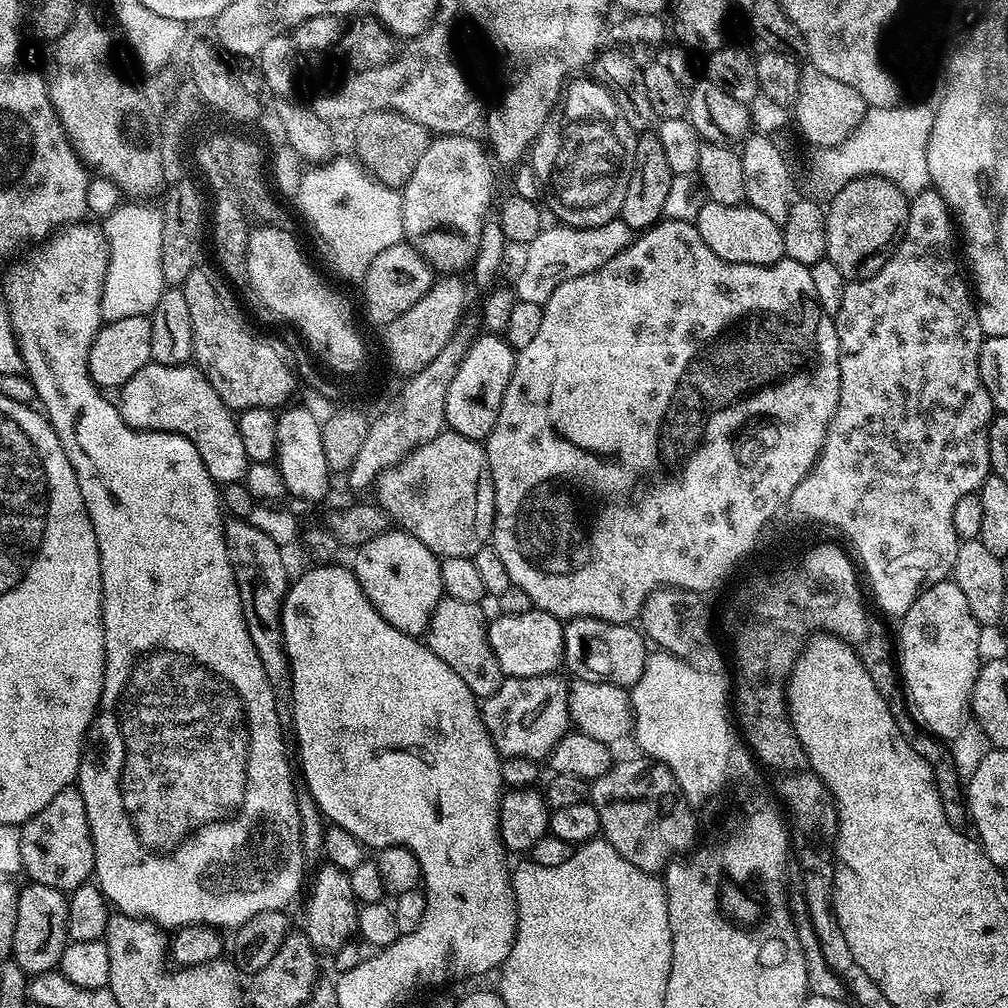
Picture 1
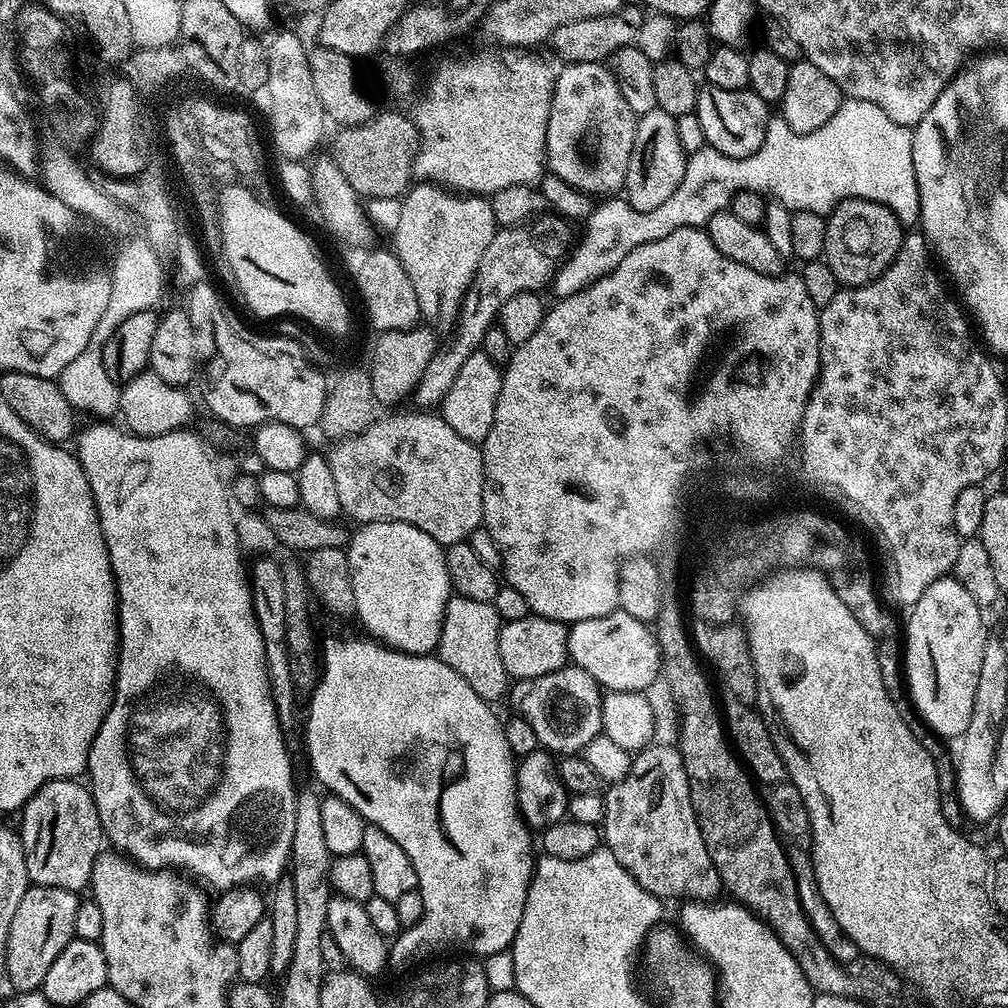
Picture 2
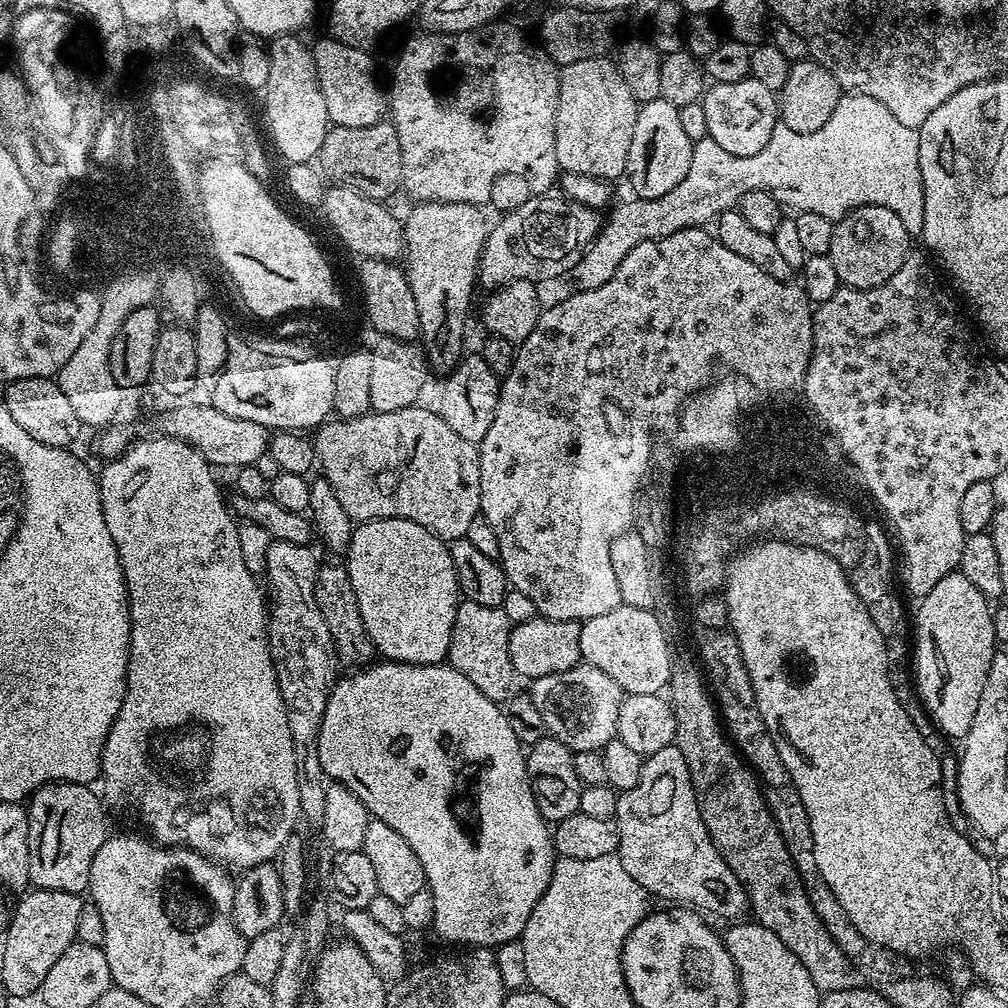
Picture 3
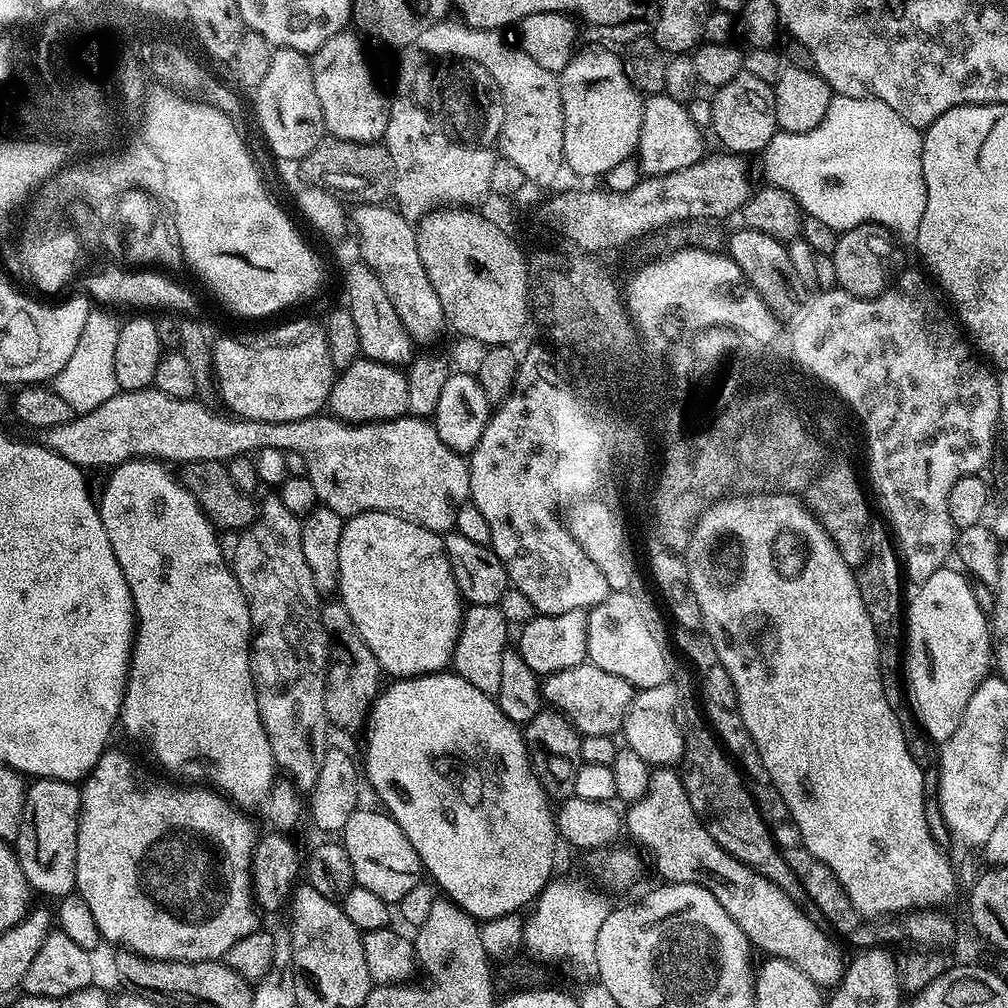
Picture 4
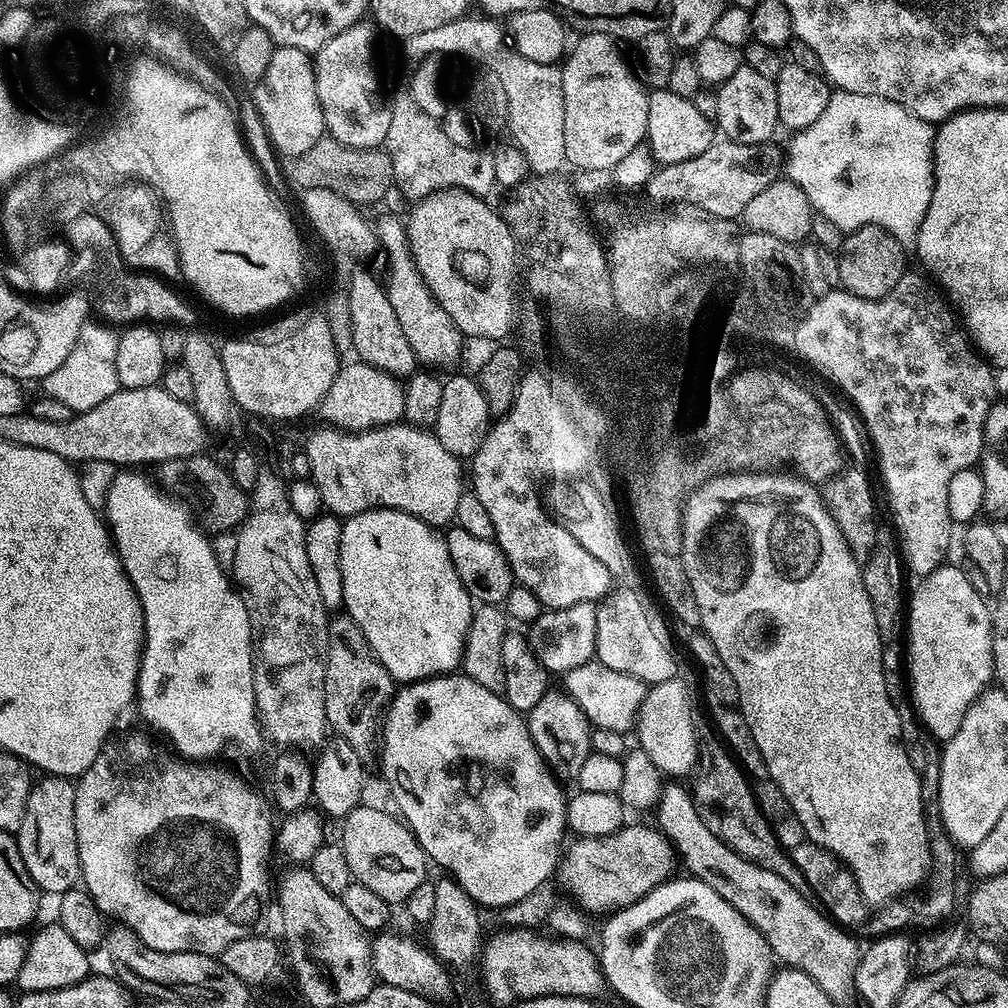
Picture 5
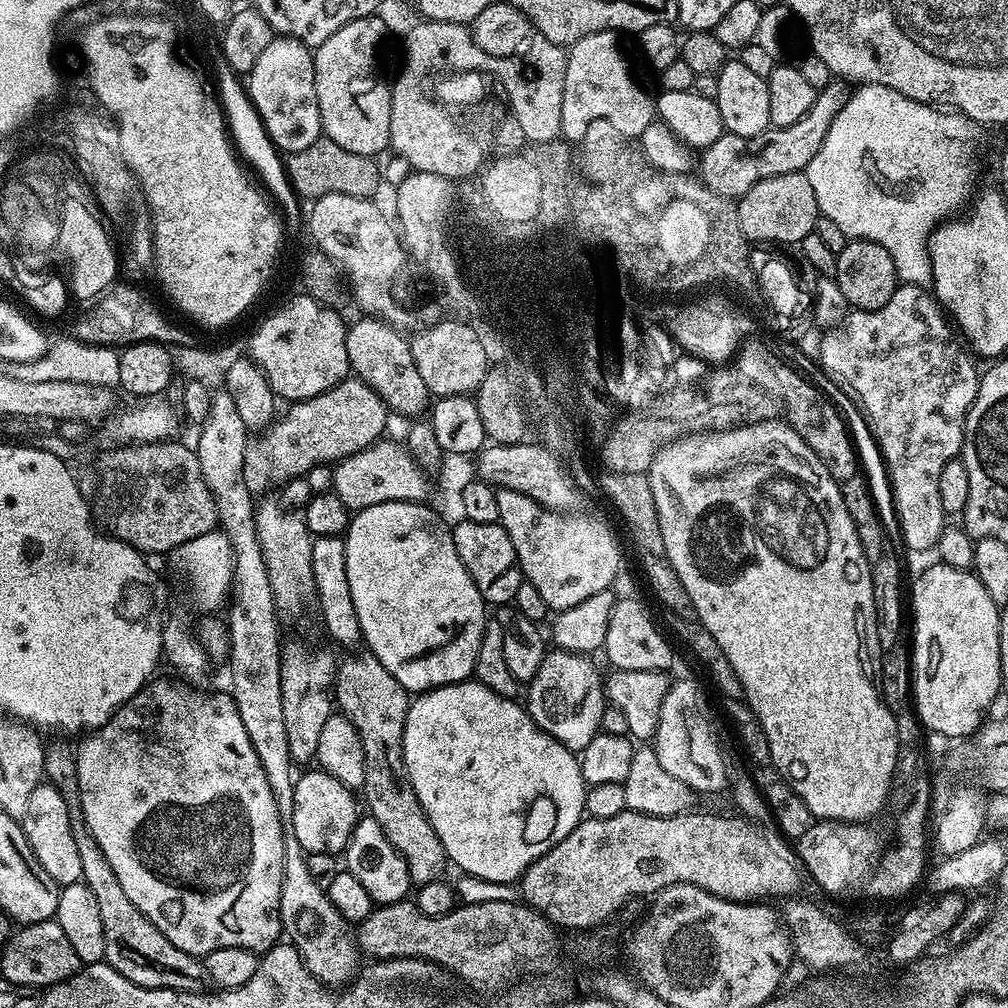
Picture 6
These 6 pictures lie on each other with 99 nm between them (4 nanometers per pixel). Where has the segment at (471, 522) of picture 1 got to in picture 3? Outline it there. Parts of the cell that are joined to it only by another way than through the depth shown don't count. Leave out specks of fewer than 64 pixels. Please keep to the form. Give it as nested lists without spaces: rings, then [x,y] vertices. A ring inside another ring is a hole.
[[[413,406],[393,412],[369,411],[352,420],[333,419],[315,429],[314,447],[323,479],[330,482],[342,510],[354,522],[402,518],[418,522],[439,540],[465,539],[470,522],[480,515],[480,450],[454,434],[439,411]]]

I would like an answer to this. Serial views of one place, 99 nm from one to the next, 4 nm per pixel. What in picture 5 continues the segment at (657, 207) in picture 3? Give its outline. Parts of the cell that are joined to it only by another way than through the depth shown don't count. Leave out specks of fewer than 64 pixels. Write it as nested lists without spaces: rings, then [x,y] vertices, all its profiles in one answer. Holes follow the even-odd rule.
[[[833,91],[826,102],[826,110],[818,114],[818,122],[797,131],[792,145],[786,148],[786,176],[793,180],[810,198],[819,215],[830,218],[834,226],[853,232],[867,224],[876,224],[893,236],[905,250],[916,247],[918,230],[930,206],[932,187],[936,179],[932,173],[931,123],[890,102],[870,94]]]

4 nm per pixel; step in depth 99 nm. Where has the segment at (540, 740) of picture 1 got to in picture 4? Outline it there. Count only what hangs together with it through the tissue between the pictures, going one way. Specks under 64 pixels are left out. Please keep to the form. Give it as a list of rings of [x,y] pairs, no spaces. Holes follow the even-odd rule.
[[[591,662],[574,666],[570,670],[553,672],[551,676],[543,677],[542,696],[548,700],[555,711],[571,720],[576,731],[587,736],[609,736],[619,733],[624,727],[624,715],[632,704],[634,689],[622,678],[614,674],[606,674]]]

